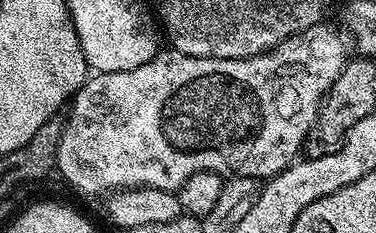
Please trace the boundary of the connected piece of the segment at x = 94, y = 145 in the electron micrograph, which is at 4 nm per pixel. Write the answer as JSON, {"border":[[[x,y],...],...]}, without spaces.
{"border":[[[322,21],[311,29],[303,29],[298,35],[287,37],[269,51],[246,59],[191,57],[172,49],[162,49],[158,51],[155,58],[147,61],[147,65],[139,65],[139,69],[102,71],[90,74],[84,85],[73,96],[71,106],[68,108],[68,111],[70,110],[69,120],[67,118],[64,120],[59,137],[56,174],[61,174],[75,190],[82,191],[85,195],[102,195],[102,197],[115,191],[124,191],[130,187],[150,187],[151,189],[163,189],[176,193],[180,191],[185,180],[204,171],[210,171],[222,177],[237,176],[239,178],[253,178],[258,181],[272,179],[280,171],[285,171],[291,164],[297,162],[305,145],[305,138],[308,137],[309,131],[315,125],[317,114],[321,112],[321,102],[325,100],[325,94],[331,89],[331,85],[335,85],[335,77],[339,77],[339,73],[343,73],[345,64],[350,58],[351,51],[347,46],[346,36],[336,26],[334,26],[335,28],[328,27],[327,24],[328,22]]]}

